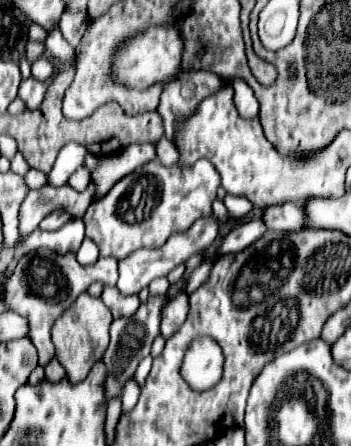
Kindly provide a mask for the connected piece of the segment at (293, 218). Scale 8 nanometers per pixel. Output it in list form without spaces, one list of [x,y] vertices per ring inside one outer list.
[[[283,203],[283,205],[265,207],[263,215],[261,215],[261,221],[265,223],[265,227],[269,231],[287,233],[287,231],[303,227],[305,213],[303,213],[301,205],[297,205],[297,203]]]

